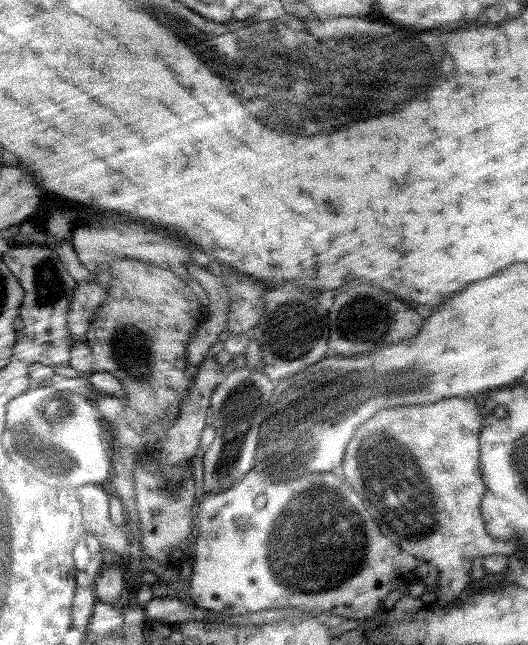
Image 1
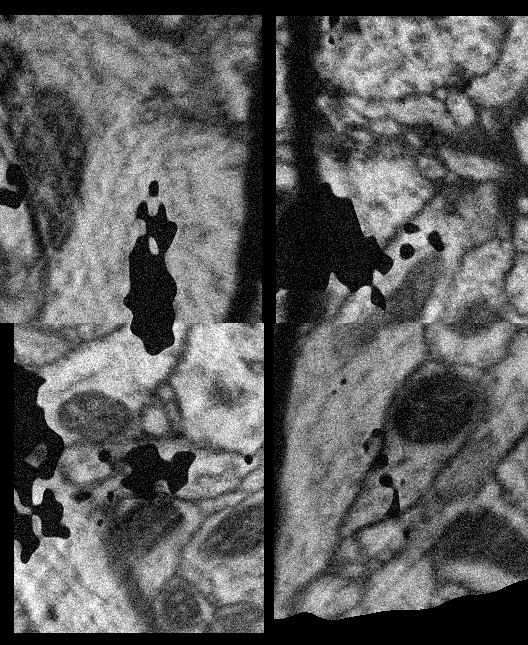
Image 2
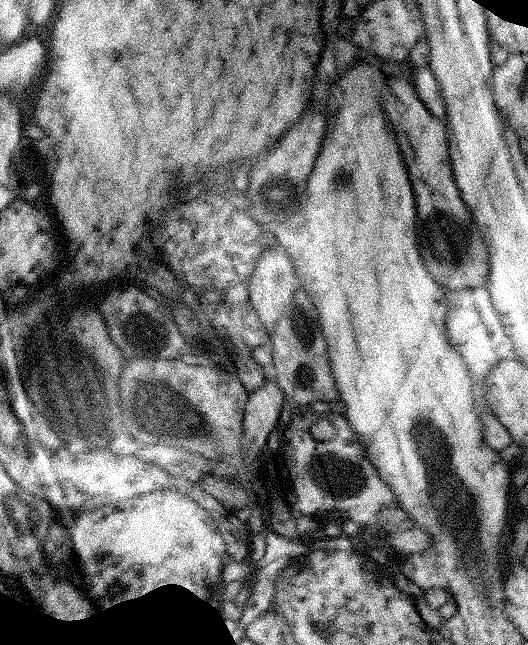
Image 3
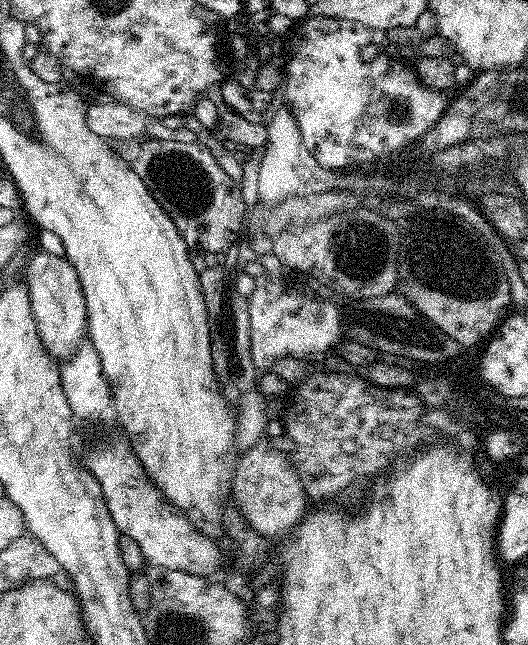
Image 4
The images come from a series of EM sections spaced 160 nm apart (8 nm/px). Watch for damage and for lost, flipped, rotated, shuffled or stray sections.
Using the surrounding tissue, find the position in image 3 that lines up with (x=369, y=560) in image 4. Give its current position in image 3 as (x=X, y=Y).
(x=228, y=56)

